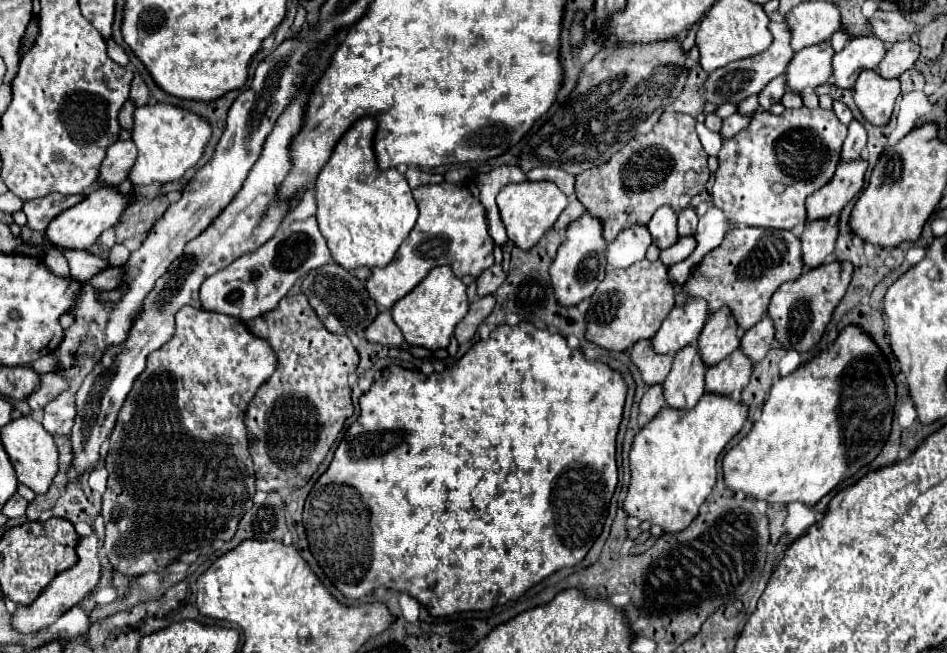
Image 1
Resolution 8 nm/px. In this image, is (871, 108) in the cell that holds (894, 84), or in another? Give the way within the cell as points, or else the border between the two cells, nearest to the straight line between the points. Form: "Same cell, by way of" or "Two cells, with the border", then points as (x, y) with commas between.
Same cell, by way of (876, 110)

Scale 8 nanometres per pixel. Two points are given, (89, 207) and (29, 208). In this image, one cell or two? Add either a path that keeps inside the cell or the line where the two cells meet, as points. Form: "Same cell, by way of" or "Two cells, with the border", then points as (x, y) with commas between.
Two cells, with the border (44, 234), (50, 222), (57, 218), (58, 214), (61, 214), (64, 210), (69, 210), (72, 206), (77, 206), (78, 202), (85, 198), (85, 195)

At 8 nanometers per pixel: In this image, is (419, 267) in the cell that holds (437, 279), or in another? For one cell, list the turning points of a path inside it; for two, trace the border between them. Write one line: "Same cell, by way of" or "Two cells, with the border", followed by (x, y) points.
Two cells, with the border (398, 301), (418, 286), (430, 273), (430, 270), (433, 270), (436, 266), (450, 265), (454, 274), (461, 279)

